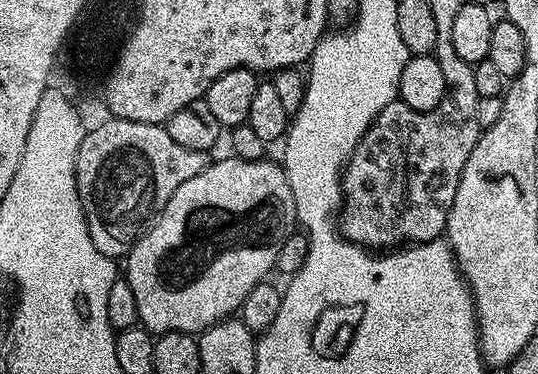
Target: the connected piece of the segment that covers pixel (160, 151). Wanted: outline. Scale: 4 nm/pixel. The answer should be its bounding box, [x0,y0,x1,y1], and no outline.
[75,118,208,258]

